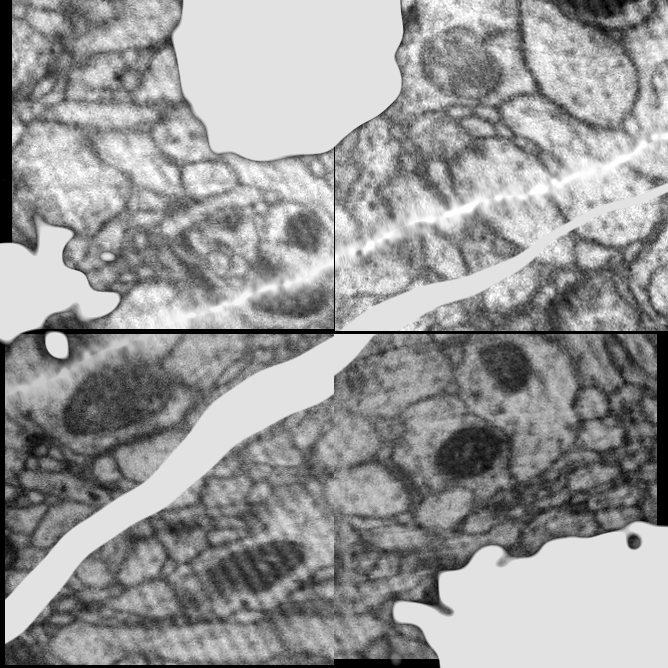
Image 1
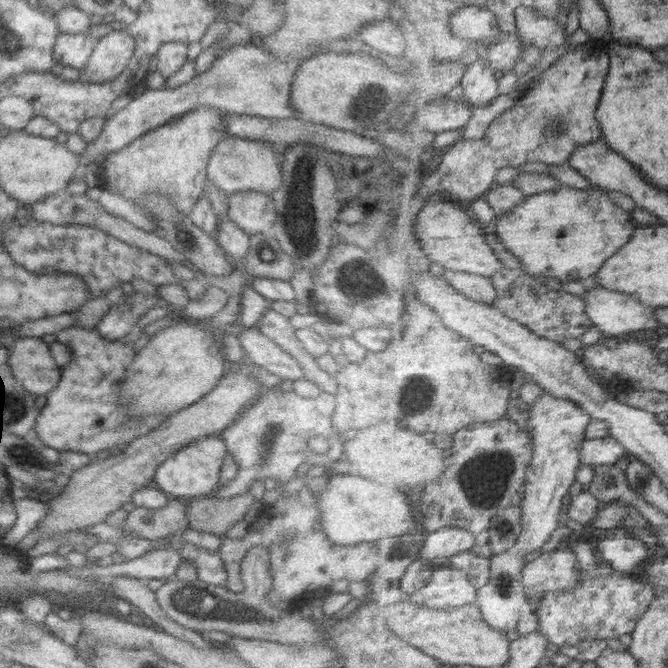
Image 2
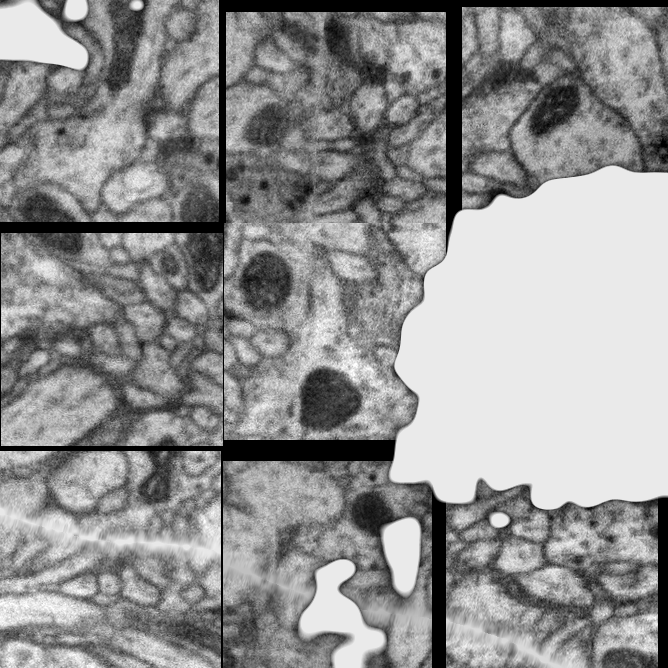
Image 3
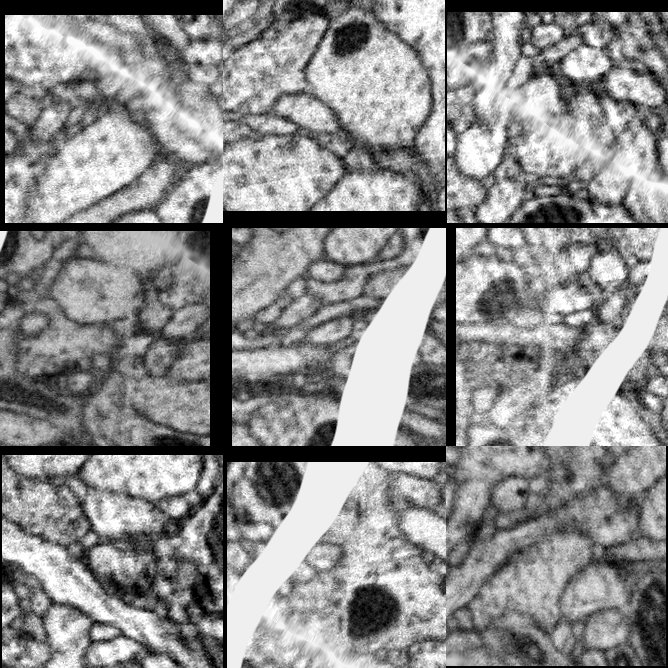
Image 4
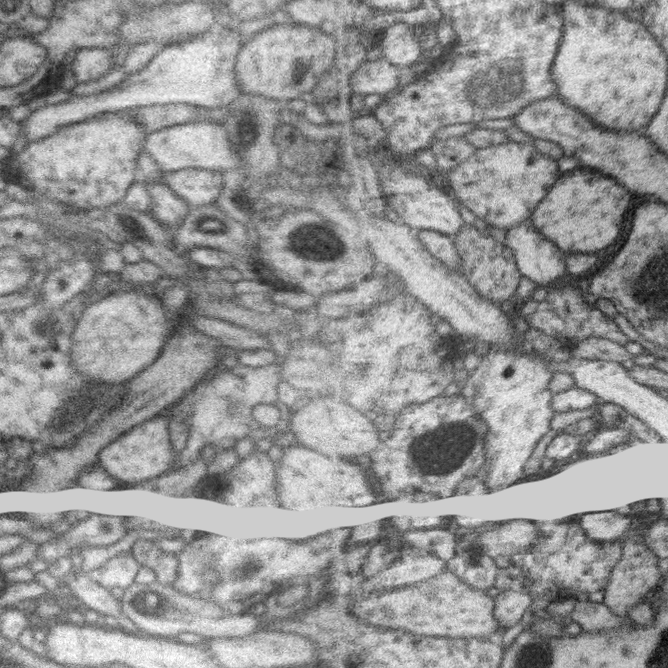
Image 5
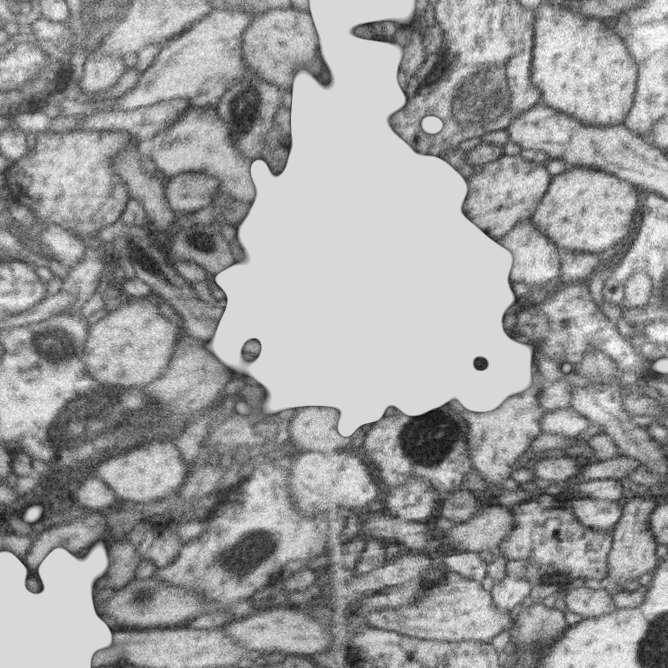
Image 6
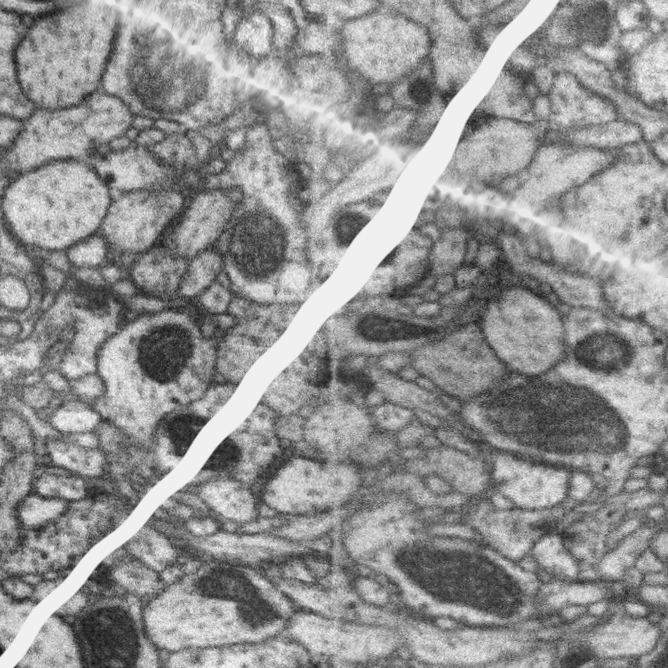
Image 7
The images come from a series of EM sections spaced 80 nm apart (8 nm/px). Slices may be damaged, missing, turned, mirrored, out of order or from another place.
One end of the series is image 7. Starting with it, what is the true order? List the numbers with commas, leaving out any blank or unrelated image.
7, 1, 6, 5, 2, 4, 3

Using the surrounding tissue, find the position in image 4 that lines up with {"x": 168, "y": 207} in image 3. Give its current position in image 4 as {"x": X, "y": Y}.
{"x": 622, "y": 615}

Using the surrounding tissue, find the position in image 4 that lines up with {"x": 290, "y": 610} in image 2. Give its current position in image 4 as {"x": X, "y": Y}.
{"x": 42, "y": 385}

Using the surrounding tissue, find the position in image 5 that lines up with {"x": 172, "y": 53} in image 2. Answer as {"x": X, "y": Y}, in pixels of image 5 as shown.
{"x": 90, "y": 58}

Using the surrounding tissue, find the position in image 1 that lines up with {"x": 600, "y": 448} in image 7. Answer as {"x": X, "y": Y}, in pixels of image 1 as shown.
{"x": 90, "y": 428}

